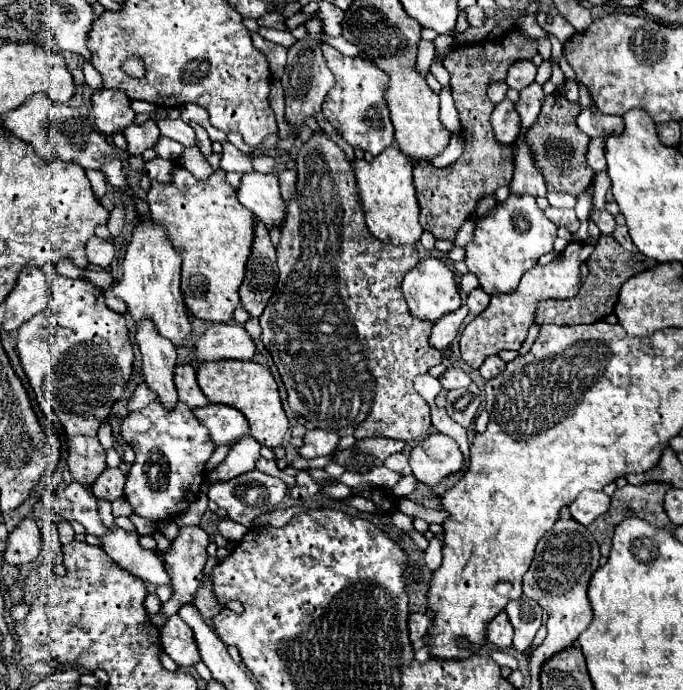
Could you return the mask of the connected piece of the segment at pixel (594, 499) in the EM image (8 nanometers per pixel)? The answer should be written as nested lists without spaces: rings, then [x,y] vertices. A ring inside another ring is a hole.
[[[584,490],[575,498],[575,502],[569,506],[573,518],[581,524],[591,524],[597,516],[605,514],[605,508],[609,508],[609,496],[603,491]]]

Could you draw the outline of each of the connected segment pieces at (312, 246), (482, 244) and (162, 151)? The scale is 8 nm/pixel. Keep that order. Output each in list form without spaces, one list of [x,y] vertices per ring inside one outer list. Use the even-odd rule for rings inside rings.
[[[315,132],[309,142],[301,144],[297,152],[297,190],[295,196],[287,202],[287,214],[281,224],[281,240],[277,248],[277,266],[279,266],[279,280],[275,284],[273,296],[259,316],[261,322],[261,342],[269,350],[281,380],[287,390],[287,402],[291,410],[299,412],[307,422],[311,422],[317,428],[337,432],[339,436],[353,436],[353,438],[367,438],[367,436],[389,436],[405,442],[417,442],[423,438],[429,428],[431,428],[431,418],[429,418],[429,406],[427,402],[415,392],[413,388],[413,378],[419,374],[425,374],[431,366],[441,364],[441,352],[431,348],[427,342],[427,336],[433,328],[433,324],[425,324],[423,320],[413,320],[409,316],[409,308],[405,304],[403,292],[401,292],[401,282],[403,276],[419,262],[415,246],[391,246],[391,244],[381,244],[377,238],[369,236],[369,230],[365,228],[363,212],[361,212],[361,200],[357,200],[357,186],[355,186],[355,176],[351,164],[345,160],[343,150],[323,132]]]
[[[511,192],[505,202],[497,202],[477,220],[473,240],[465,246],[465,264],[469,272],[479,278],[479,284],[487,294],[509,294],[517,288],[523,272],[533,268],[539,256],[553,250],[555,238],[557,226],[545,218],[535,198]]]
[[[159,138],[157,146],[155,146],[155,152],[157,152],[161,158],[165,158],[165,160],[175,162],[175,160],[181,156],[183,146],[181,146],[179,142],[171,140],[171,138]]]

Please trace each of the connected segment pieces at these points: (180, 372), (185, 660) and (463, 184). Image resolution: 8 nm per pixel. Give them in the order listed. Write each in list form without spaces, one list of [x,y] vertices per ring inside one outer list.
[[[177,364],[173,370],[173,380],[179,392],[179,400],[185,402],[189,408],[207,406],[209,400],[201,392],[197,378],[195,378],[195,366],[193,364]]]
[[[171,616],[167,620],[165,628],[161,630],[161,638],[165,654],[177,662],[177,666],[195,666],[201,662],[193,630],[179,616]]]
[[[509,30],[501,38],[485,40],[481,44],[459,44],[445,58],[443,64],[451,76],[451,92],[461,120],[463,154],[445,168],[433,168],[429,164],[415,164],[413,184],[419,200],[419,220],[423,230],[431,232],[437,240],[453,240],[459,226],[473,214],[477,200],[483,194],[495,192],[499,186],[507,186],[513,176],[513,146],[501,146],[493,140],[489,116],[493,102],[487,98],[491,82],[505,80],[505,72],[513,60],[537,54],[537,41],[521,36],[517,30]]]

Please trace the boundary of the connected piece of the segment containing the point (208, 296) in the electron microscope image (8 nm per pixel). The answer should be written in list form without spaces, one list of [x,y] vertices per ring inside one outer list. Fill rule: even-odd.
[[[175,166],[175,174],[171,182],[151,182],[151,190],[147,192],[147,204],[153,220],[167,226],[169,238],[173,246],[183,256],[183,272],[181,272],[181,292],[187,310],[201,320],[209,322],[231,322],[233,310],[239,306],[239,286],[245,276],[245,262],[249,258],[249,244],[253,242],[253,214],[241,206],[237,200],[237,190],[227,184],[225,172],[213,172],[205,180],[197,180],[183,166]]]

